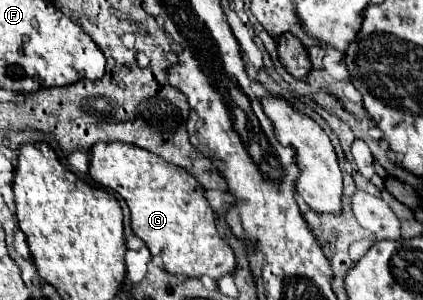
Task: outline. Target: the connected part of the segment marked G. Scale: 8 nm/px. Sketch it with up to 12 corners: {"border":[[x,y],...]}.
{"border":[[95,143],[119,193],[171,275],[219,279],[235,255],[203,187],[131,143]]}

